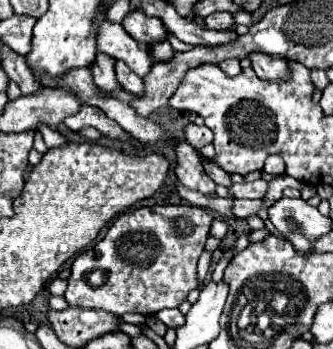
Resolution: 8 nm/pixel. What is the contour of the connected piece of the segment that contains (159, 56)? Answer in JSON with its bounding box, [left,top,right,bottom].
[149,41,175,61]

